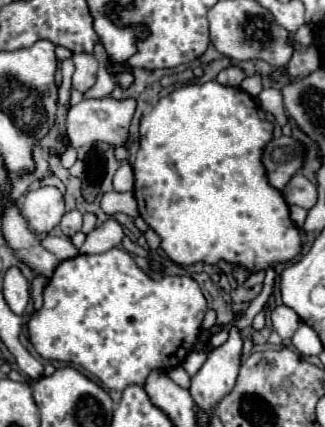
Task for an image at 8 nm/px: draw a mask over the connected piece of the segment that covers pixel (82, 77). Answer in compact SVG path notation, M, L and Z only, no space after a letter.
M73 54L73 64L75 64L75 74L73 74L73 88L77 88L79 92L89 90L95 84L95 74L97 74L97 60L93 54Z

